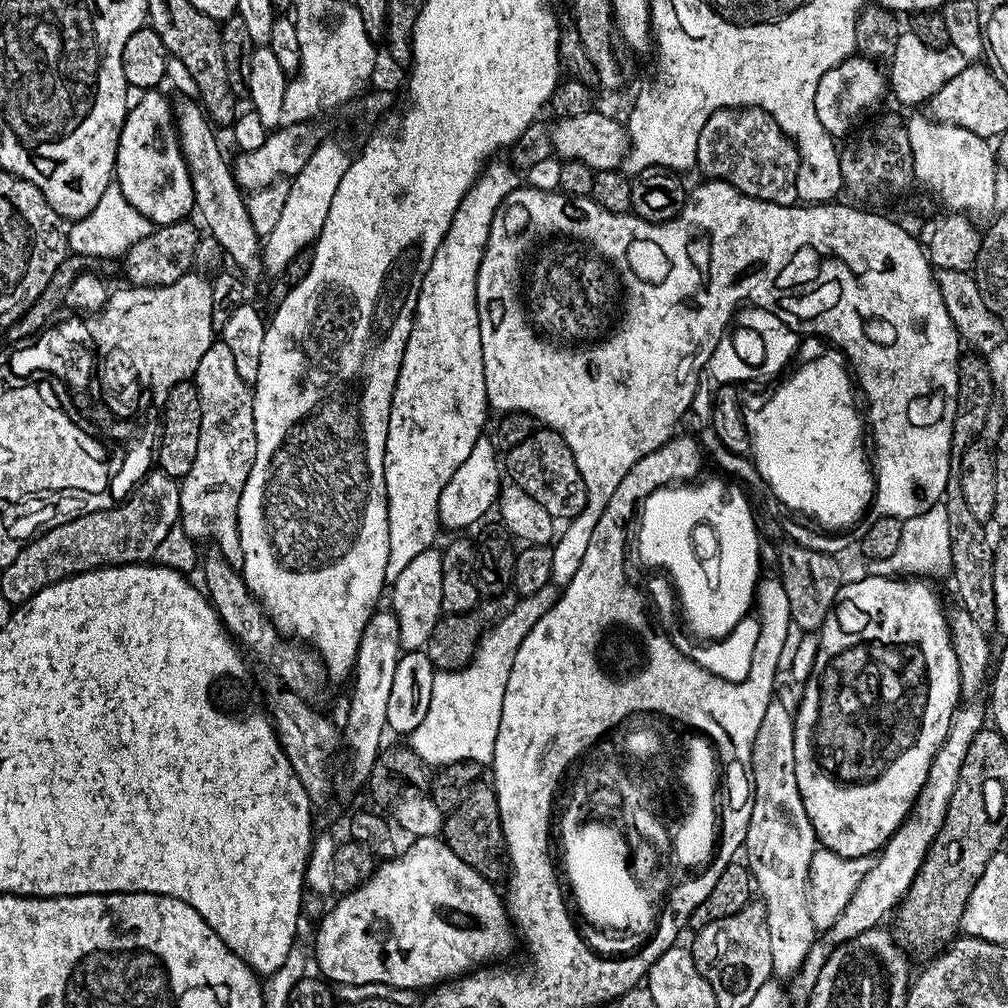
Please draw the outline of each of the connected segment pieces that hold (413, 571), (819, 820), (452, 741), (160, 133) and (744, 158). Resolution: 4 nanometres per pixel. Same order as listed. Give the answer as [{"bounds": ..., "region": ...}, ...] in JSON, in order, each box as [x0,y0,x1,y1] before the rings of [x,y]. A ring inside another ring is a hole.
[{"bounds":[390,547,444,650],"region":[[[435,547],[427,548],[418,558],[403,565],[400,572],[390,584],[392,604],[390,610],[398,618],[398,634],[400,647],[404,650],[420,650],[427,645],[430,634],[434,634],[434,626],[440,621],[444,612],[442,606],[442,555]]]},{"bounds":[794,574,961,860],"region":[[[873,574],[865,580],[852,580],[841,583],[836,601],[827,618],[818,629],[820,649],[816,655],[816,665],[812,667],[808,689],[800,700],[800,709],[795,709],[794,723],[794,762],[798,774],[798,790],[806,806],[806,814],[816,831],[816,839],[827,851],[837,858],[844,856],[856,860],[859,856],[879,853],[887,841],[899,830],[913,809],[916,799],[929,780],[932,761],[938,754],[951,729],[952,715],[961,699],[960,679],[958,678],[958,658],[952,649],[952,634],[948,630],[946,612],[940,609],[936,596],[927,588],[927,583],[916,578],[893,578]]]},{"bounds":[410,587,554,766],"region":[[[544,587],[532,596],[521,596],[506,614],[506,618],[496,621],[481,636],[476,652],[467,666],[457,672],[434,671],[434,686],[430,690],[430,710],[426,710],[426,718],[422,718],[422,726],[418,726],[410,734],[410,747],[429,766],[447,766],[461,762],[471,762],[481,766],[491,765],[494,758],[494,742],[498,738],[498,722],[502,722],[502,698],[506,694],[506,682],[514,666],[514,654],[518,654],[518,646],[522,646],[522,638],[534,630],[534,622],[552,608],[554,592],[551,587]]]},{"bounds":[114,90,196,226],"region":[[[160,90],[145,91],[141,95],[144,97],[129,107],[120,131],[114,173],[115,183],[120,185],[126,202],[156,226],[185,219],[196,203],[188,163],[184,161],[180,141],[176,139],[173,107],[162,93]]]},{"bounds":[696,108,800,204],"region":[[[723,108],[710,114],[706,126],[702,126],[702,134],[698,134],[696,163],[699,171],[705,172],[705,177],[724,180],[742,194],[752,196],[756,200],[765,200],[771,204],[797,203],[796,179],[800,165],[800,151],[796,149],[795,140],[781,130],[770,113],[763,112],[760,108]]]}]

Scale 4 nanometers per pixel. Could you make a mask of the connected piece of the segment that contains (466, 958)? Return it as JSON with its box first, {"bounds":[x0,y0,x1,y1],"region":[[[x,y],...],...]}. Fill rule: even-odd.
{"bounds":[314,836,518,990],"region":[[[422,836],[409,844],[412,845],[405,852],[403,849],[395,858],[385,859],[365,884],[343,893],[337,899],[340,901],[319,917],[314,964],[320,967],[319,975],[333,985],[389,984],[395,988],[428,990],[495,961],[495,956],[511,954],[518,936],[501,893],[499,896],[492,885],[495,883],[466,866],[443,839]]]}

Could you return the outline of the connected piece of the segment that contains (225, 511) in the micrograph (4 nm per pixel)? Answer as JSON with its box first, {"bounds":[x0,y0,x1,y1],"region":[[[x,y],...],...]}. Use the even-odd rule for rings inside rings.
{"bounds":[179,342,256,565],"region":[[[214,342],[210,346],[210,350],[206,350],[206,354],[202,354],[202,362],[198,362],[196,367],[196,375],[194,377],[196,393],[200,395],[200,409],[202,410],[202,422],[200,423],[200,433],[198,434],[198,454],[194,458],[194,466],[190,466],[188,473],[179,481],[180,486],[180,518],[179,527],[186,530],[186,534],[190,534],[190,538],[197,542],[203,540],[213,540],[221,555],[225,557],[232,565],[239,565],[242,561],[242,546],[240,545],[240,535],[238,534],[238,502],[242,498],[242,490],[246,486],[246,478],[250,478],[250,470],[254,466],[254,458],[256,457],[256,426],[255,426],[255,406],[254,392],[250,387],[249,381],[242,378],[242,374],[238,374],[238,366],[234,364],[234,354],[230,352],[230,346],[226,346],[222,342]]]}

